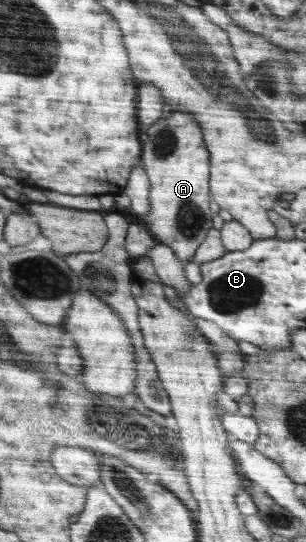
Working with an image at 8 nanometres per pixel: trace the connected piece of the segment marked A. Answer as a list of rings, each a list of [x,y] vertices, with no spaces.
[[[173,111],[167,119],[158,120],[145,131],[143,157],[140,158],[142,168],[149,179],[150,211],[139,215],[143,225],[153,234],[158,243],[168,245],[180,260],[189,260],[204,243],[210,229],[213,212],[209,209],[209,152],[205,147],[204,135],[197,121],[183,111]]]

